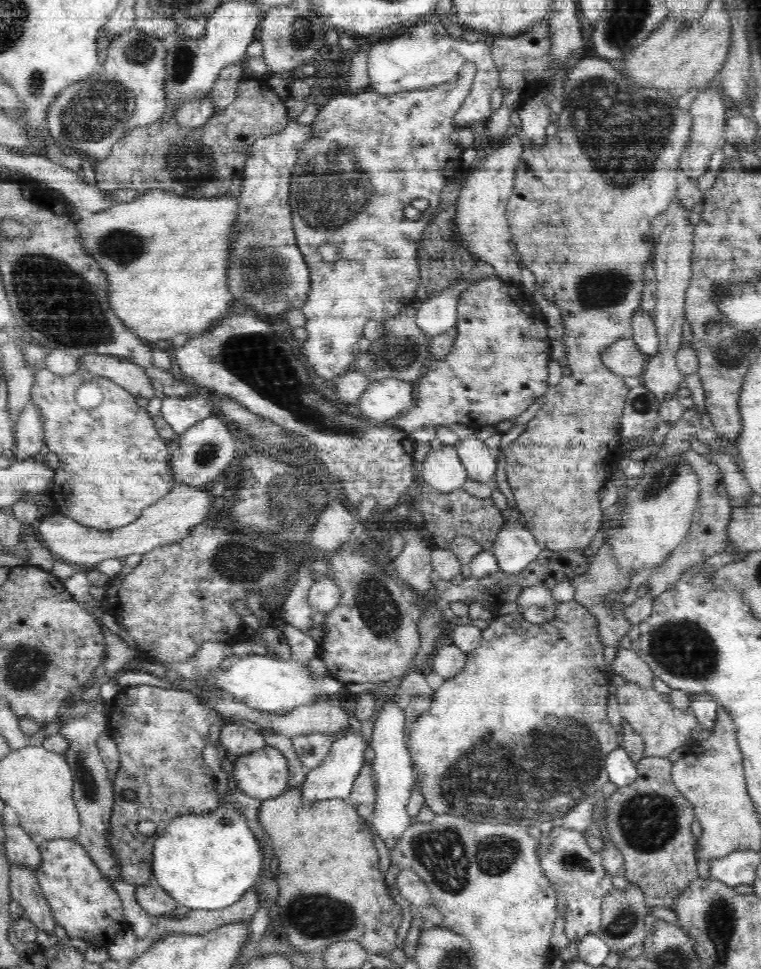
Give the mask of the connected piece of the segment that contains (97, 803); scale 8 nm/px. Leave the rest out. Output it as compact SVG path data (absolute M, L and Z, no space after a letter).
M96 712L87 715L78 715L73 719L66 719L60 726L59 734L67 740L67 749L64 757L71 768L73 776L73 801L79 814L81 828L74 840L79 842L100 872L108 877L108 880L122 881L119 878L120 867L117 858L113 855L107 834L112 807L117 798L113 790L113 783L108 778L108 770L99 755L97 747L98 738L107 732L107 721L104 714Z

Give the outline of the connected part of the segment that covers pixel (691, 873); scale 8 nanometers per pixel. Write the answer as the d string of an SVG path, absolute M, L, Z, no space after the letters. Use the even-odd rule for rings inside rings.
M642 756L636 766L638 778L604 800L606 832L622 853L626 880L638 885L647 906L672 909L674 900L698 878L696 840L690 829L695 816L693 806L678 792L669 759Z

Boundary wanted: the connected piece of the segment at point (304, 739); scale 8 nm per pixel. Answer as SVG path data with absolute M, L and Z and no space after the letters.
M312 732L292 737L292 742L299 762L307 769L318 768L324 757L330 752L336 735Z

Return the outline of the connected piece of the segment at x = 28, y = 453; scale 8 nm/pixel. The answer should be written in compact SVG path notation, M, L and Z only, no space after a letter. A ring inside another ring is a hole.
M30 401L20 413L20 416L14 420L14 431L16 446L14 447L15 454L13 460L32 460L31 456L38 454L45 445L44 427L42 426L42 415L40 409L34 401Z

